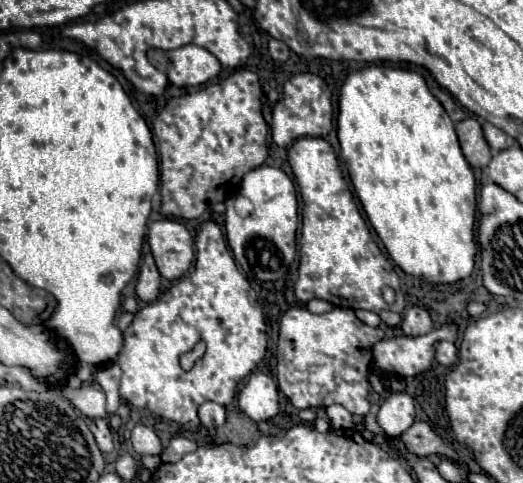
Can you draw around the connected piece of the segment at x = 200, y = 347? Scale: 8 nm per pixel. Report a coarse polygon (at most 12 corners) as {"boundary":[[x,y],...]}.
{"boundary":[[200,341],[190,353],[180,357],[184,371],[190,371],[202,355],[204,343]]}

